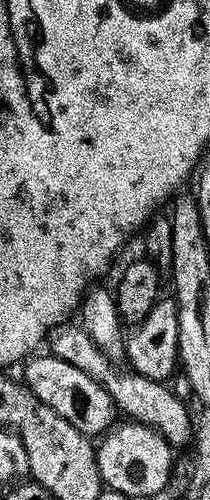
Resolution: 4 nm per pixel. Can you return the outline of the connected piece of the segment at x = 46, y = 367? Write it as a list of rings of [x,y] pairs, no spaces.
[[[49,353],[31,356],[23,364],[22,369],[24,369],[22,379],[29,390],[58,416],[78,429],[82,435],[98,437],[115,424],[118,417],[117,404],[95,379],[89,377],[82,369],[77,369],[74,365],[69,365],[68,361]]]

